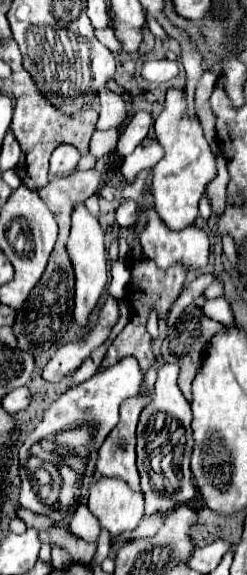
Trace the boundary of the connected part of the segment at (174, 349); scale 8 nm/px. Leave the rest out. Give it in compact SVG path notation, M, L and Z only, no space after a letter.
M188 306L182 316L176 320L174 326L168 328L168 336L164 338L162 342L162 358L170 364L178 364L180 366L180 376L178 376L178 386L182 390L182 394L186 396L186 400L192 398L190 394L190 386L192 386L192 380L196 376L196 368L200 366L202 358L204 358L204 352L206 352L206 346L210 344L210 338L216 334L216 332L222 332L224 326L220 326L218 322L202 316L202 310L198 306Z

